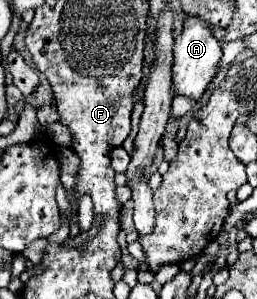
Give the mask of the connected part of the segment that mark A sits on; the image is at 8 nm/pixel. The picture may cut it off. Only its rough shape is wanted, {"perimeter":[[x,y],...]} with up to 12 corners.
{"perimeter":[[187,16],[175,36],[173,90],[199,100],[221,42]]}

